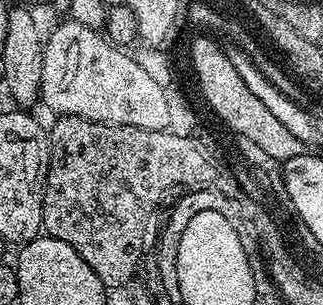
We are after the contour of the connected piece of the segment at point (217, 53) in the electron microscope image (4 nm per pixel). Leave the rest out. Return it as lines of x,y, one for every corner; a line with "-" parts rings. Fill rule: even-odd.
204,36
197,38
191,45
191,63
195,71
195,81
198,84
198,94
206,92
208,100
216,105
228,124
234,125
240,129
240,132
251,136
251,139
267,149
268,153
282,156
286,161
297,159
297,155
305,155
306,142
297,139
293,131
288,131
281,126
277,115
273,115
273,111
269,111
269,107
265,107
265,103
261,103
261,99
253,95
253,91
249,91
248,85
241,79
241,74
235,70
233,63
229,63
226,48
214,36
-
214,40
219,42
219,45

